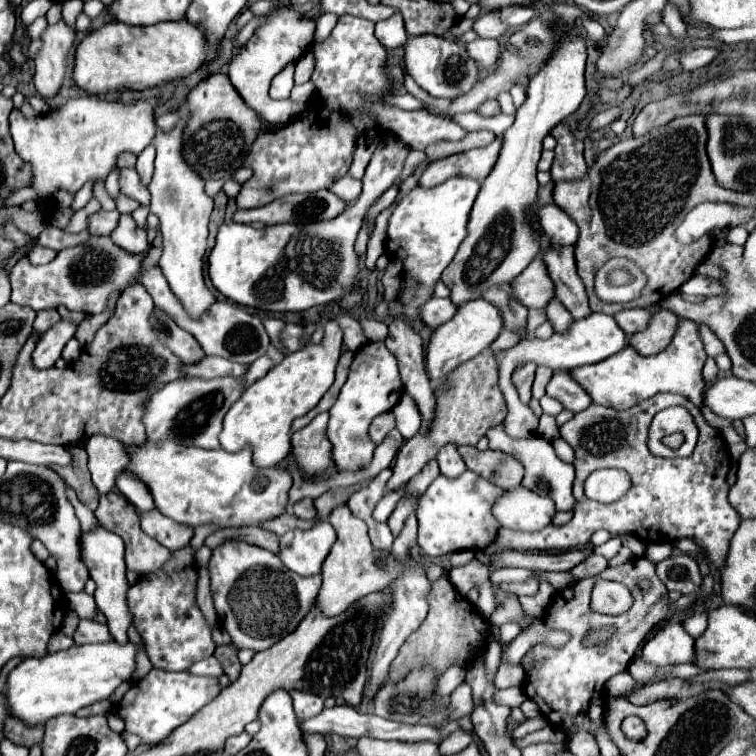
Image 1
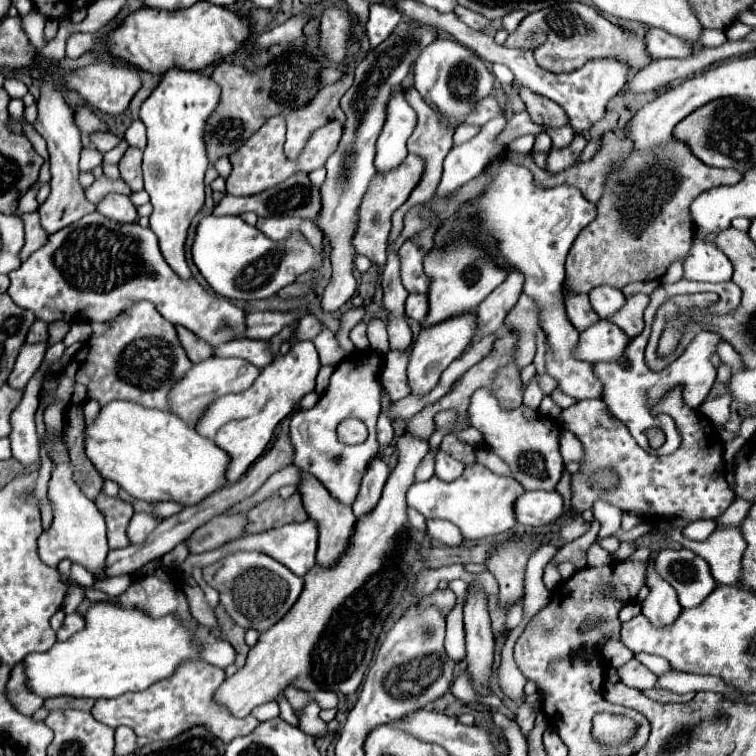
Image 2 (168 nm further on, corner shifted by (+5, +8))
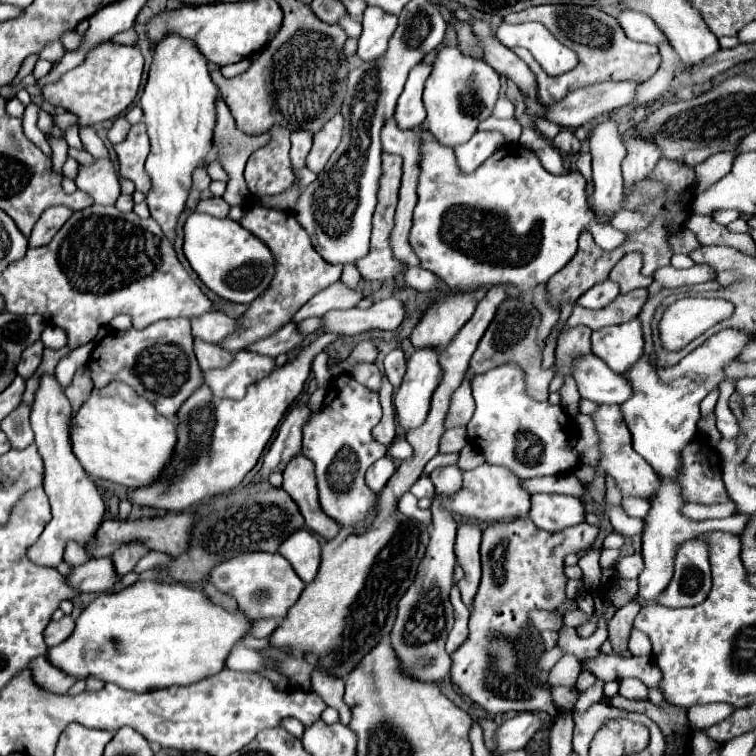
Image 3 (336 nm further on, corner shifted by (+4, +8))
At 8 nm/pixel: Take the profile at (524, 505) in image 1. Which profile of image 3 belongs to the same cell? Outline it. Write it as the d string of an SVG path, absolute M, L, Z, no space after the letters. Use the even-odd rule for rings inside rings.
M535 493L531 495L529 517L539 529L549 533L563 531L567 527L585 521L585 505L577 497L557 493Z

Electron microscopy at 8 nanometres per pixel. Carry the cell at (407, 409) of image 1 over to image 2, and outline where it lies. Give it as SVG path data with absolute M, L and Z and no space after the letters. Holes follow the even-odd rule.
M388 351L384 357L382 385L386 387L392 401L398 401L398 399L404 399L406 395L410 395L406 365L408 365L408 353Z

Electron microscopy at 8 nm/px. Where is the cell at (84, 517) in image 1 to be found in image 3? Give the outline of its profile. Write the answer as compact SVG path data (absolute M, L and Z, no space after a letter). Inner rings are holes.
M91 341L91 343L83 345L83 347L73 349L67 357L63 357L63 359L59 361L59 365L57 365L55 373L57 373L57 379L59 379L59 383L61 383L63 387L67 387L67 385L71 383L71 379L73 379L75 371L77 371L83 363L87 363L87 361L89 361L93 347L95 347L95 341Z

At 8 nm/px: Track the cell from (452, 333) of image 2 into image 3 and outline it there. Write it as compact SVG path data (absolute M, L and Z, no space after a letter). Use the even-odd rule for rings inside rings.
M417 349L407 361L407 373L395 395L397 419L405 431L421 427L429 413L433 389L441 379L437 357L439 353L433 349Z

